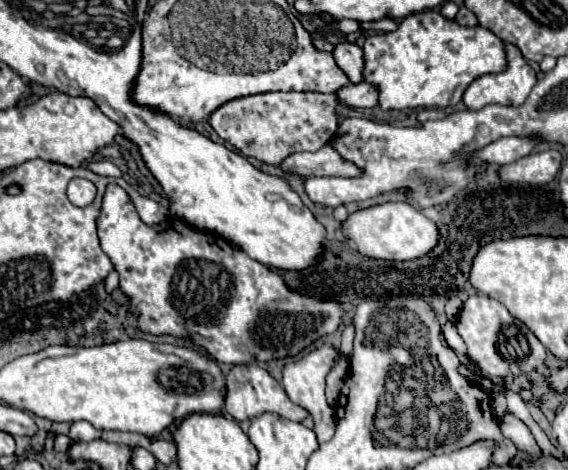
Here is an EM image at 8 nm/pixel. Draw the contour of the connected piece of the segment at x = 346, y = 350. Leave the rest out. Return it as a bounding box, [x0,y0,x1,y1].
[339,324,355,362]

